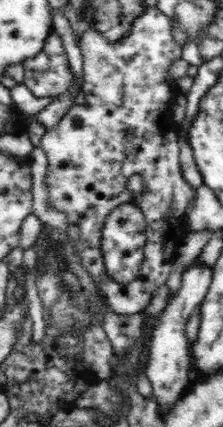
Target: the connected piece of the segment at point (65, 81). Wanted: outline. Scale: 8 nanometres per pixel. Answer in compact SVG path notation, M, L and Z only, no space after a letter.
M51 34L45 39L42 50L23 64L23 84L38 98L57 98L72 85L72 72L62 40Z

